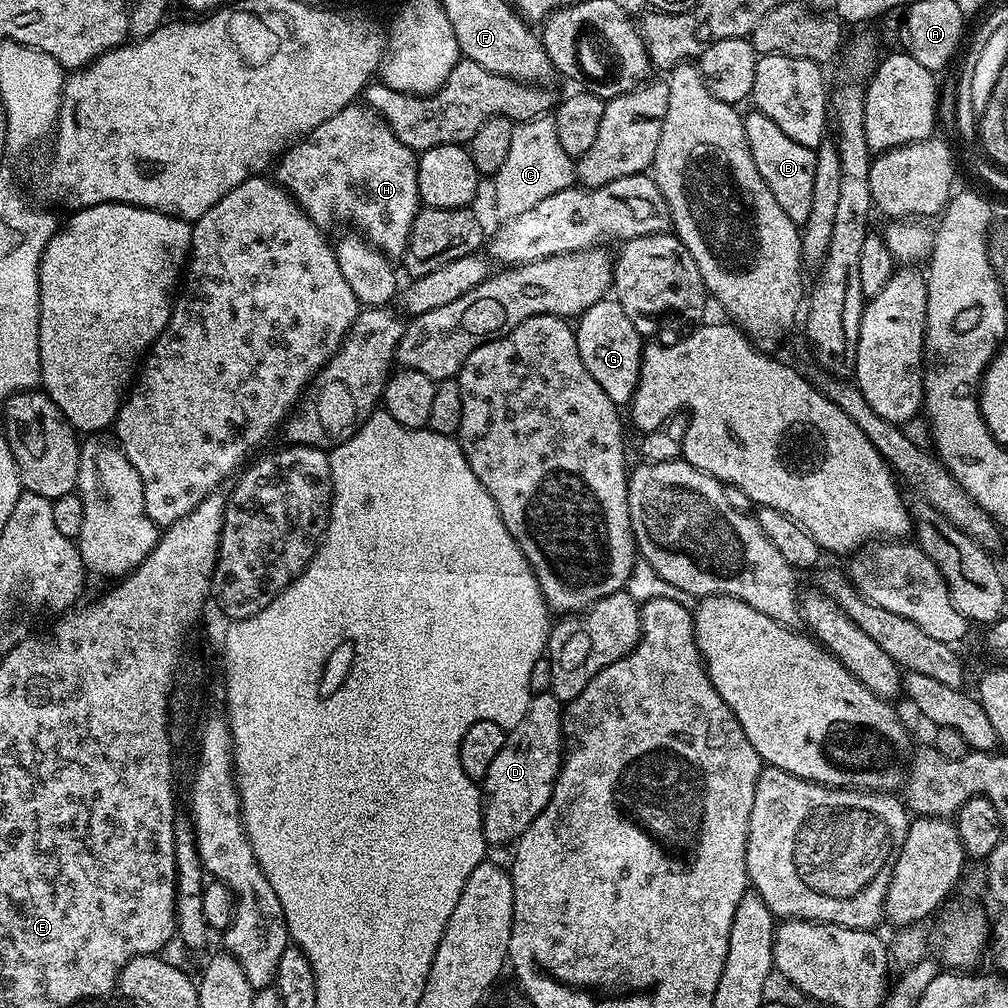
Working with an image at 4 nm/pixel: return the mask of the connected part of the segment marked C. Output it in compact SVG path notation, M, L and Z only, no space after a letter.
M550 116L536 117L531 121L515 123L513 141L502 169L493 177L496 184L498 214L503 220L516 217L525 210L535 207L538 202L573 187L575 183L575 161L566 154L558 141L555 119Z

